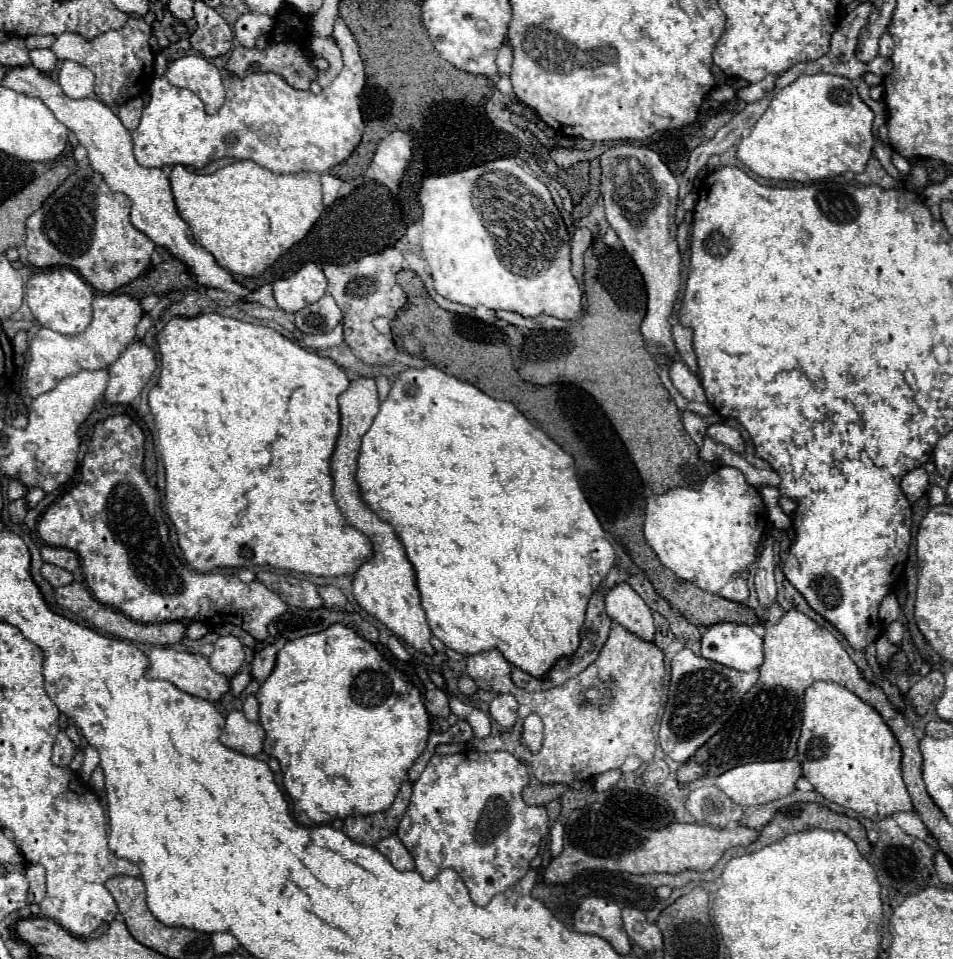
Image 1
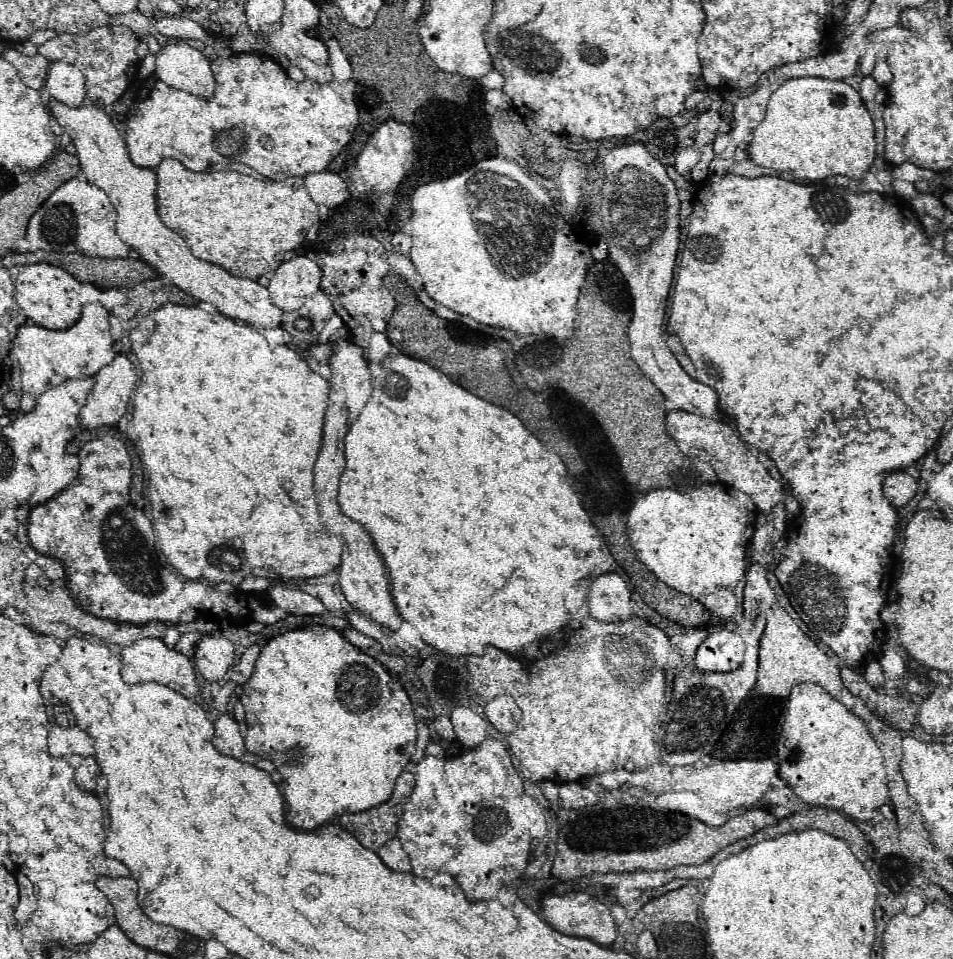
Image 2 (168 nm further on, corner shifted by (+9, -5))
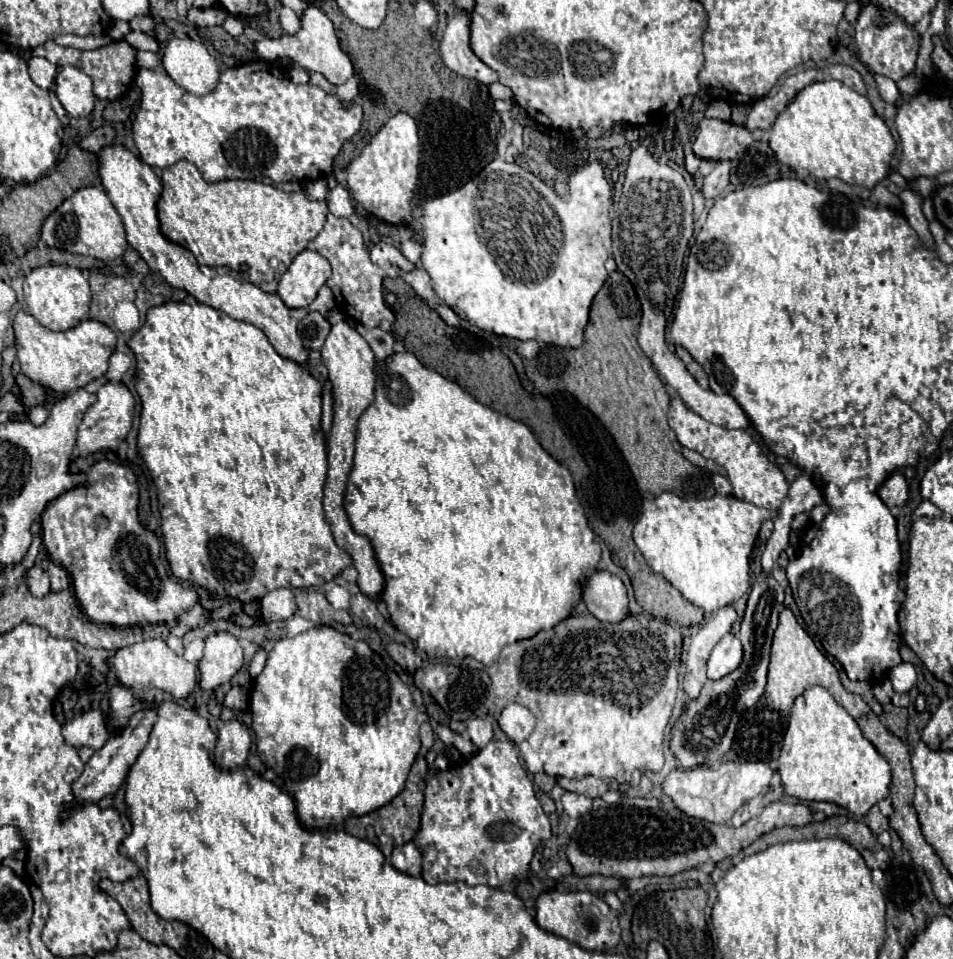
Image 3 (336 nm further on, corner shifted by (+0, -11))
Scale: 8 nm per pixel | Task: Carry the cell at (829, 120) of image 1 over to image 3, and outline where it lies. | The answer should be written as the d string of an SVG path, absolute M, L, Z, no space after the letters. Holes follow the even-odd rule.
M840 81L812 83L796 93L770 127L770 149L790 169L806 169L816 179L842 179L874 189L888 175L894 139L870 101Z

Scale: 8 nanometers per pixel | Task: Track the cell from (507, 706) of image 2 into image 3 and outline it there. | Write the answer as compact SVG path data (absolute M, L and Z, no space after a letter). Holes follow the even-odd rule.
M510 703L508 707L504 707L504 711L498 717L498 725L500 729L508 735L510 741L514 743L522 743L536 725L534 715L520 703Z

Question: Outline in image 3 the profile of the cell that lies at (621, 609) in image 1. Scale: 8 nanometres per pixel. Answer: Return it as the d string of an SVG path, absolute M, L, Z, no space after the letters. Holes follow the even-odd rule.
M608 571L592 573L582 599L588 611L604 623L620 623L630 615L626 585Z

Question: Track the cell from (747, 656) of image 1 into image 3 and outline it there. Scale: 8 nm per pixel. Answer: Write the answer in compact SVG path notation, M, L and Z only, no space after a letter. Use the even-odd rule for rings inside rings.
M732 633L724 635L724 639L720 639L720 643L716 643L716 647L710 653L708 679L716 681L736 671L742 663L742 657L744 657L744 649L742 649L740 639Z

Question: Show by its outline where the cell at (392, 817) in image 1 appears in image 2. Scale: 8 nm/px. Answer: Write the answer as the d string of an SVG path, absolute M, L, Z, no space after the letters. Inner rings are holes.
M403 771L397 779L395 793L389 801L361 813L345 813L339 819L339 825L351 835L355 835L363 847L377 851L381 845L385 845L391 837L397 835L399 817L403 815L403 807L409 801L413 787L413 775L409 771Z

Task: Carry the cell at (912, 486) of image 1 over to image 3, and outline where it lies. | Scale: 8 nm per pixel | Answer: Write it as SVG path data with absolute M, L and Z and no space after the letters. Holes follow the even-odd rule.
M892 473L878 489L878 495L888 507L904 507L908 501L908 481L900 473Z

